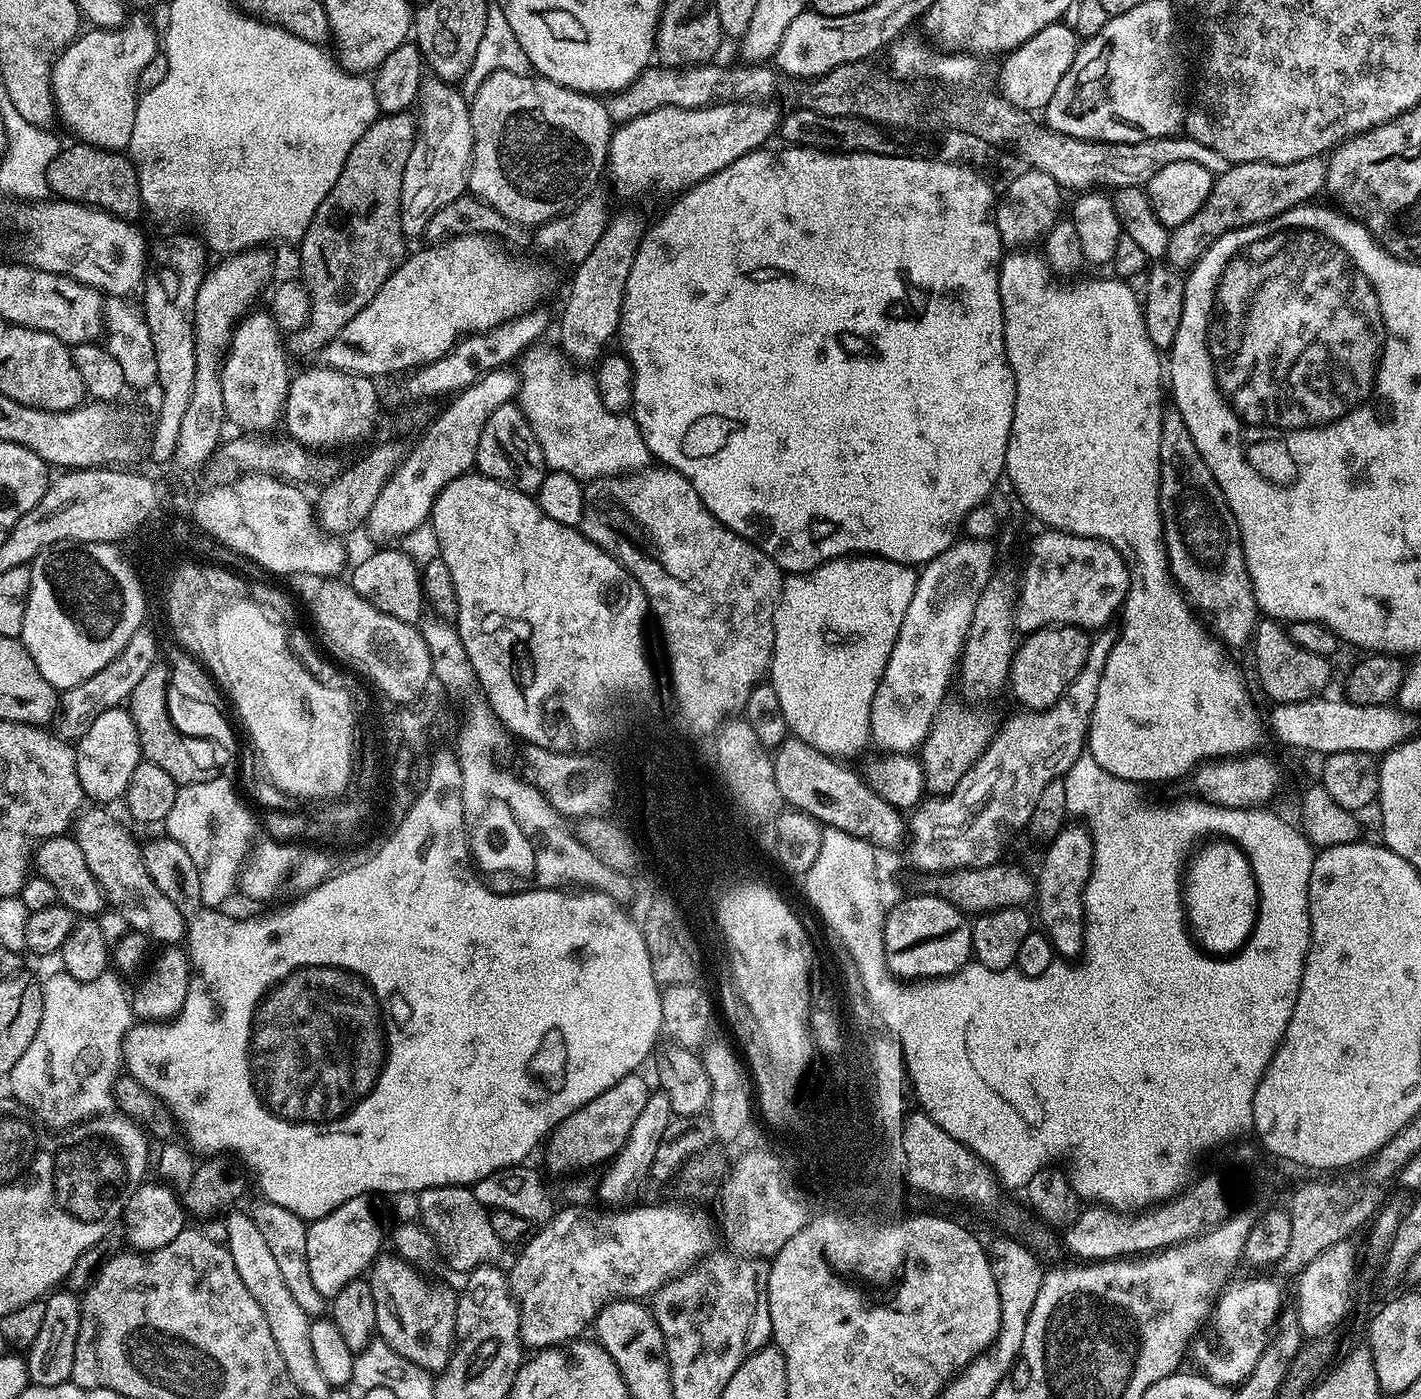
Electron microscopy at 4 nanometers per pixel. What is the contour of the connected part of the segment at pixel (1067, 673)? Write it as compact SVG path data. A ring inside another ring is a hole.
M1069 624L1027 633L1013 652L1012 665L1008 671L1007 687L1010 692L1012 688L1013 698L1021 704L1019 707L1034 712L1054 707L1069 684L1084 669L1089 643L1090 636L1085 629L1072 628Z

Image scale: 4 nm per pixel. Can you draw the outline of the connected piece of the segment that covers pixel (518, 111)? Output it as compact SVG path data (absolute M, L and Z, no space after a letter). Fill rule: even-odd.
M495 72L482 82L478 94L470 102L472 110L472 163L468 166L468 186L467 191L475 196L483 204L488 204L498 214L502 214L508 220L513 220L516 224L525 226L539 226L545 224L547 220L553 220L555 216L562 216L565 212L572 211L593 191L592 188L600 180L600 172L605 171L608 163L608 144L612 141L614 131L614 120L610 115L610 108L603 99L586 92L575 92L569 88L564 88L561 84L555 84L552 80L546 79L539 74L531 76L519 76L509 72Z

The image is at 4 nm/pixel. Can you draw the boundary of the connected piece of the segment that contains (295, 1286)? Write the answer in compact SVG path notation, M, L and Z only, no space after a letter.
M257 1198L252 1205L247 1205L246 1211L254 1226L258 1226L266 1247L271 1250L276 1259L278 1270L282 1273L282 1278L294 1302L298 1302L298 1306L302 1306L302 1310L310 1318L323 1317L326 1312L326 1298L318 1294L318 1290L314 1290L314 1281L310 1279L310 1266L306 1262L306 1234L308 1233L306 1221L298 1214L286 1210L286 1206L278 1206L263 1198Z

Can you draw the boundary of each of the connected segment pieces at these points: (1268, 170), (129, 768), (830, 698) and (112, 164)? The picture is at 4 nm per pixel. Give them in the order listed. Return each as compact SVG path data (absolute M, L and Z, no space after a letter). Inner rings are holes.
M1323 155L1302 158L1302 162L1289 164L1271 164L1250 162L1234 164L1228 167L1221 176L1212 181L1212 189L1198 214L1182 226L1171 229L1166 249L1167 263L1177 270L1187 270L1196 263L1196 259L1222 234L1235 228L1245 228L1282 214L1299 204L1307 204L1319 192L1325 191L1328 183L1328 166Z
M121 706L106 710L106 714L98 717L94 726L90 726L90 730L86 730L86 734L82 734L82 738L75 745L75 749L78 782L82 782L82 790L89 801L104 802L100 800L116 800L119 796L121 799L127 793L130 778L142 759L140 743L138 742L138 730L134 728L134 718L128 713L127 707Z
M853 554L847 558L838 560L828 560L825 564L819 564L814 571L807 574L788 574L783 577L782 587L780 590L780 604L776 607L774 614L774 650L772 651L772 666L770 669L770 682L774 686L774 690L778 690L778 702L782 702L782 714L786 718L791 735L797 736L802 742L806 742L810 746L814 746L814 750L825 752L827 756L833 758L848 758L844 756L856 756L864 747L869 747L870 737L868 735L868 727L870 726L870 706L874 702L874 690L878 690L878 682L882 682L882 674L886 670L886 662L890 662L890 650L894 650L894 642L898 638L898 630L902 630L902 618L906 618L906 609L910 606L910 598L914 598L914 590L916 589L917 569L910 564L899 564L893 560L887 560L881 556L870 556L867 554Z
M75 142L61 147L60 153L49 166L48 182L57 197L78 204L91 204L112 212L124 220L136 218L142 212L140 188L136 185L136 168L123 151L109 152L93 144Z

